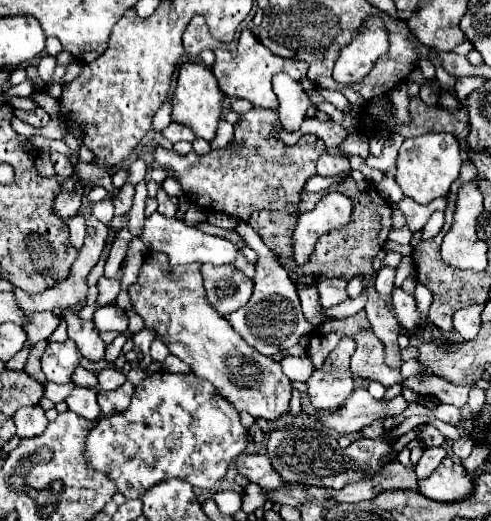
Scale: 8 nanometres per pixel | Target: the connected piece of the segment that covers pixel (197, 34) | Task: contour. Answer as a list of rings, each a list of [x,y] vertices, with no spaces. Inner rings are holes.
[[[201,16],[191,18],[191,22],[189,22],[189,26],[187,26],[185,34],[183,34],[183,48],[185,48],[185,52],[187,52],[189,56],[195,58],[195,56],[199,56],[199,52],[205,50],[205,48],[217,50],[217,48],[223,48],[223,46],[225,46],[227,50],[233,50],[233,48],[235,48],[235,40],[233,40],[231,44],[223,44],[223,42],[215,40],[213,36],[209,36],[207,24],[205,24],[205,20],[203,20]]]

